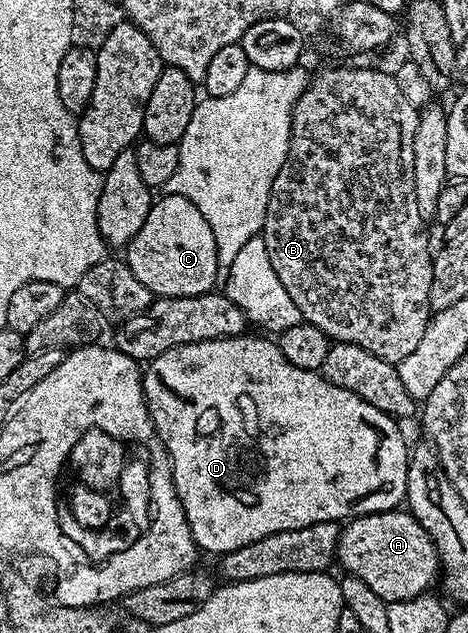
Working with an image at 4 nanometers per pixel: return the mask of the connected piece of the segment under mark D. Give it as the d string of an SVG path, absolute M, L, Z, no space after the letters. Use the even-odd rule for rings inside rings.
M246 332L234 338L216 338L195 344L183 344L163 352L158 358L153 358L143 370L141 383L145 403L153 421L153 433L169 453L173 465L175 492L187 516L191 536L197 542L198 551L205 553L206 550L214 556L226 554L235 548L243 548L243 544L251 544L255 540L263 540L263 536L271 536L271 532L307 528L320 522L340 523L345 519L357 518L361 514L395 510L405 502L411 450L408 445L405 447L405 438L397 427L400 426L398 419L379 412L379 408L367 404L367 400L355 396L355 392L347 392L347 388L331 384L318 371L295 368L295 364L291 364L287 356L283 356L272 337L261 337L265 338L256 338L252 332Z

